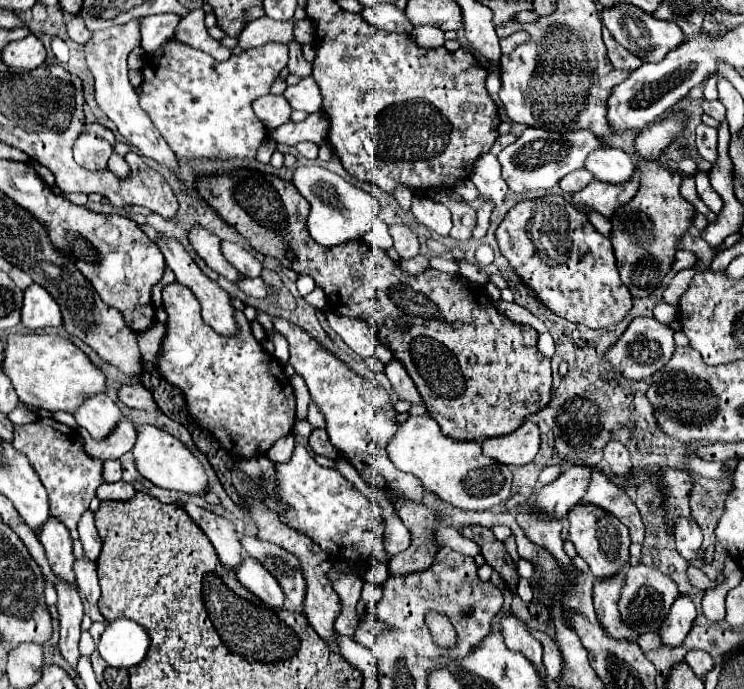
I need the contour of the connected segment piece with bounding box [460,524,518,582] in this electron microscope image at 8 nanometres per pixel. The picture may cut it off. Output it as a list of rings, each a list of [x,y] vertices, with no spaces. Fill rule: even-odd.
[[[470,524],[470,526],[462,526],[460,532],[462,532],[462,536],[480,544],[482,556],[486,558],[486,564],[492,566],[506,582],[512,582],[512,580],[518,582],[518,572],[514,568],[514,562],[512,562],[510,554],[506,552],[504,544],[494,538],[492,530],[478,526],[478,524]]]

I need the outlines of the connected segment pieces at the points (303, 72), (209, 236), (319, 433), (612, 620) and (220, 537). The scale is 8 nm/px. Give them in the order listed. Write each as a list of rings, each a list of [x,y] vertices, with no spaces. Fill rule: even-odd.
[[[292,40],[290,42],[290,60],[288,60],[288,68],[292,74],[304,78],[304,76],[310,76],[312,74],[312,62],[308,62],[304,56],[302,56],[302,46]]]
[[[194,226],[188,230],[188,242],[192,244],[192,248],[196,250],[196,254],[208,264],[208,268],[212,268],[214,272],[218,272],[220,276],[226,276],[228,280],[236,282],[236,280],[242,280],[244,276],[232,268],[232,264],[222,256],[220,252],[220,238],[202,228],[202,226]]]
[[[314,428],[312,434],[310,434],[310,448],[316,452],[316,454],[322,454],[322,456],[328,456],[328,458],[338,458],[338,450],[330,444],[328,440],[328,434],[324,428]]]
[[[624,570],[616,578],[604,578],[604,582],[594,582],[594,606],[596,614],[606,628],[606,632],[616,640],[636,640],[636,632],[620,622],[618,598],[624,586]]]
[[[186,504],[184,510],[192,516],[192,520],[210,538],[210,542],[214,544],[214,548],[218,552],[220,562],[230,568],[238,568],[242,562],[242,546],[240,546],[240,538],[236,534],[234,524],[230,520],[226,520],[224,516],[204,510],[196,504]]]

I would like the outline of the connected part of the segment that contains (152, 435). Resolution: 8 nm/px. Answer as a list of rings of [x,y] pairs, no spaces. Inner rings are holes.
[[[136,424],[134,428],[138,436],[136,436],[132,454],[136,458],[136,468],[144,478],[148,478],[152,484],[166,488],[166,490],[180,490],[180,492],[198,494],[198,496],[204,494],[204,490],[208,488],[206,472],[202,464],[198,462],[198,458],[178,438],[150,424]]]

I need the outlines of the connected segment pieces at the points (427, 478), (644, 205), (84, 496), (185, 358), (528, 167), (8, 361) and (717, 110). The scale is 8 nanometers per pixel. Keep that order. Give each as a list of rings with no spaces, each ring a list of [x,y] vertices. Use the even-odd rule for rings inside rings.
[[[410,416],[408,422],[404,422],[398,430],[398,434],[394,436],[394,440],[388,444],[388,454],[390,460],[398,466],[398,470],[402,472],[410,472],[416,478],[422,480],[426,490],[432,490],[432,494],[436,494],[440,500],[448,502],[454,508],[462,508],[462,510],[490,510],[496,504],[504,504],[510,498],[510,490],[512,490],[512,472],[508,466],[504,466],[502,462],[496,462],[492,458],[486,458],[482,454],[482,448],[476,440],[454,440],[448,438],[440,432],[440,426],[434,418],[430,416]]]
[[[646,162],[646,172],[642,174],[640,188],[632,202],[620,206],[612,214],[612,246],[618,260],[618,270],[622,282],[630,288],[632,296],[650,296],[662,278],[670,272],[674,254],[678,248],[678,238],[692,226],[696,214],[694,206],[680,196],[682,176],[656,162]]]
[[[38,418],[26,426],[14,428],[14,448],[20,450],[40,476],[50,496],[50,514],[60,518],[70,530],[78,526],[80,516],[88,510],[90,500],[96,496],[96,488],[104,484],[104,462],[94,460],[84,452],[84,442],[78,430],[68,428],[52,418]]]
[[[174,282],[164,288],[164,308],[168,312],[166,338],[162,344],[162,352],[158,358],[160,374],[174,386],[182,390],[188,402],[188,414],[198,420],[200,426],[212,432],[218,438],[222,448],[232,450],[240,458],[252,458],[258,454],[266,454],[276,440],[284,438],[292,432],[296,422],[296,400],[290,378],[286,376],[282,364],[262,350],[256,338],[250,332],[250,322],[242,312],[236,312],[236,320],[240,324],[240,334],[236,338],[226,338],[216,334],[208,324],[204,324],[200,316],[200,302],[186,286]]]
[[[526,128],[524,134],[504,148],[498,154],[502,164],[502,178],[512,192],[528,192],[528,190],[546,190],[560,182],[566,174],[584,166],[586,156],[600,148],[602,140],[596,138],[590,130],[572,130],[572,132],[550,132],[542,128]]]
[[[8,334],[4,348],[4,374],[10,378],[20,402],[50,412],[74,412],[88,394],[104,392],[104,374],[68,338],[58,334]]]
[[[704,100],[704,102],[702,102],[702,110],[704,110],[704,114],[716,118],[718,122],[722,122],[722,120],[726,118],[726,108],[722,106],[720,100],[712,100],[712,102]]]

